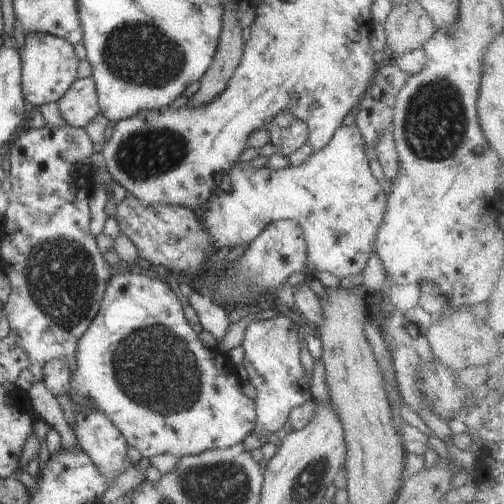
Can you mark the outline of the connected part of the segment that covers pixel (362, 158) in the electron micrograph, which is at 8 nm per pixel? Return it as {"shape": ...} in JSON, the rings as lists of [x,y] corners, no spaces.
{"shape":[[[356,124],[342,125],[336,129],[328,144],[317,153],[309,156],[299,166],[289,165],[283,169],[272,169],[262,159],[258,161],[238,161],[226,177],[217,176],[217,187],[212,192],[200,218],[213,238],[219,259],[230,248],[249,242],[249,244],[270,223],[279,220],[296,221],[303,230],[307,250],[307,273],[317,268],[330,272],[339,279],[359,276],[370,255],[375,252],[374,243],[380,230],[387,208],[387,192],[372,175],[368,157],[364,153],[364,141]]]}

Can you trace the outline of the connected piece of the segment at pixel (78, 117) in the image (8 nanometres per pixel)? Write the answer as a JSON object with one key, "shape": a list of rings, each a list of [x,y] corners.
{"shape":[[[92,77],[77,78],[56,104],[68,125],[85,127],[100,113],[95,80]]]}

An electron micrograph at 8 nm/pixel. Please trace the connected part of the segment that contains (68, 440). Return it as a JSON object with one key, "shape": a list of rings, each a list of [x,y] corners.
{"shape":[[[36,381],[27,395],[36,415],[59,432],[62,448],[66,450],[76,449],[75,436],[64,417],[64,411],[60,408],[53,394],[43,385],[43,382]]]}

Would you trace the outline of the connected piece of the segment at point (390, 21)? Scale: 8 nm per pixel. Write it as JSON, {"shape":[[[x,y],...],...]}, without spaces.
{"shape":[[[419,1],[393,4],[383,22],[387,34],[387,51],[394,56],[422,49],[432,38],[437,26]]]}

